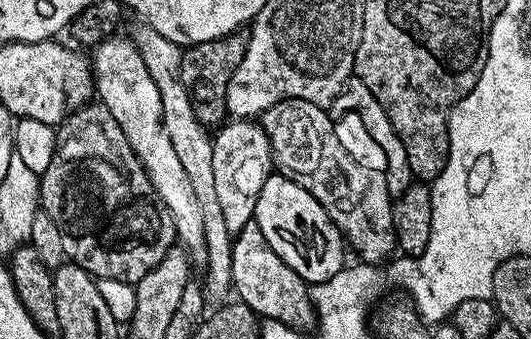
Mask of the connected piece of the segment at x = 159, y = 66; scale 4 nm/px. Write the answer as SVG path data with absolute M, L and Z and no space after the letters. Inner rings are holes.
M147 24L138 27L138 30L131 34L131 40L137 45L138 52L143 56L143 64L147 64L147 72L155 82L155 88L159 90L161 119L163 128L167 132L167 140L171 140L171 148L175 148L179 161L183 163L183 169L187 171L187 176L191 180L191 189L194 190L195 196L199 196L199 208L203 208L203 232L207 248L207 260L203 264L203 270L209 277L207 280L204 279L203 293L210 303L221 304L230 297L228 294L233 290L231 252L234 237L227 232L227 224L223 224L223 212L215 196L215 175L211 165L213 138L207 127L195 116L195 108L191 108L191 100L187 96L187 88L183 88L182 47L159 36L159 32L155 32Z

